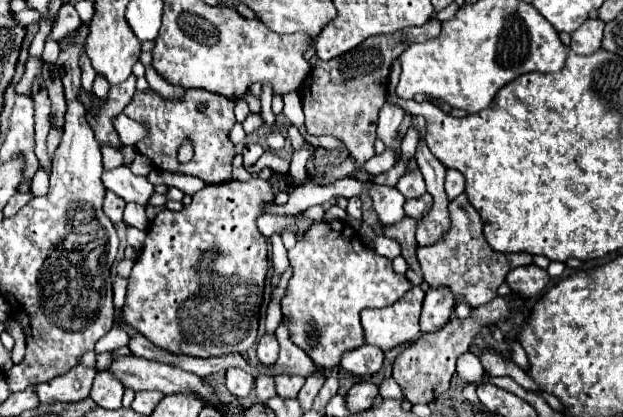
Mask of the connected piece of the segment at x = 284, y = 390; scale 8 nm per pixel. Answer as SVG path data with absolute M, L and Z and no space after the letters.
M279 374L275 376L275 386L277 386L277 394L281 398L297 398L301 386L305 384L303 378L297 378L297 376L287 376L287 374Z

